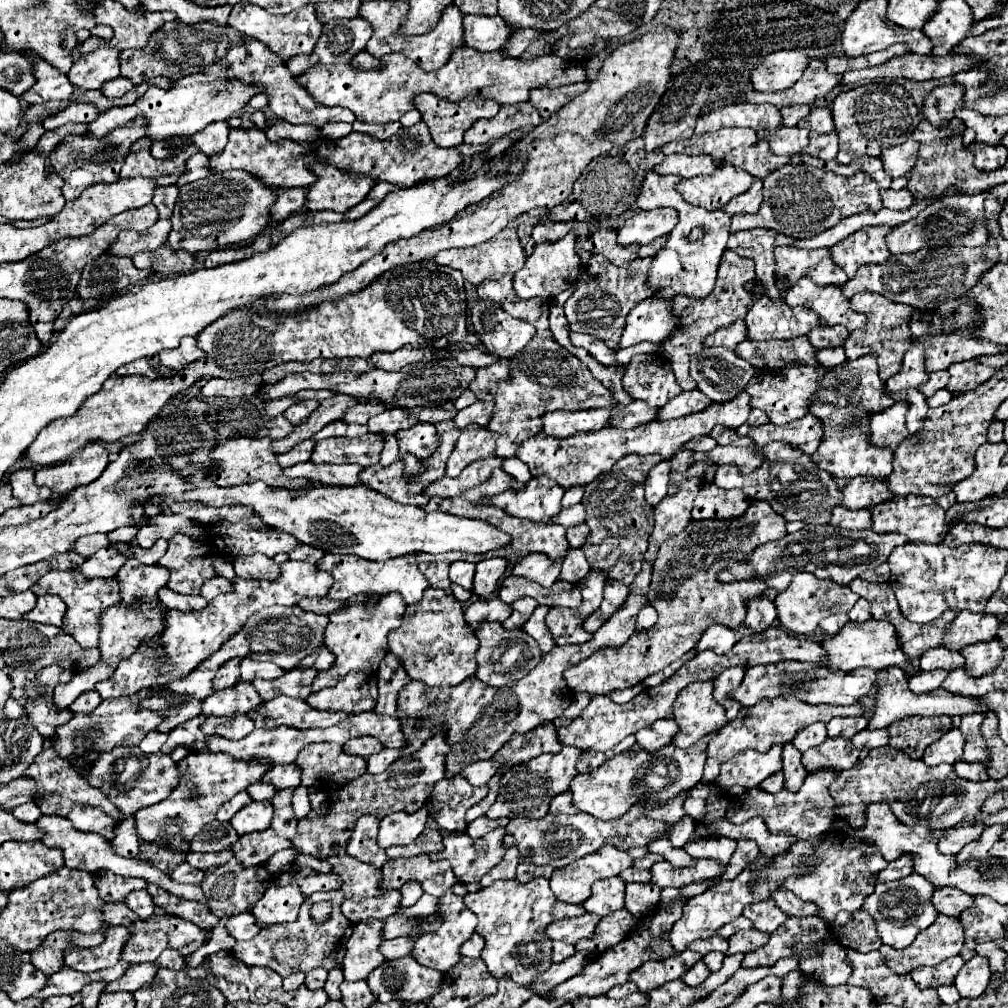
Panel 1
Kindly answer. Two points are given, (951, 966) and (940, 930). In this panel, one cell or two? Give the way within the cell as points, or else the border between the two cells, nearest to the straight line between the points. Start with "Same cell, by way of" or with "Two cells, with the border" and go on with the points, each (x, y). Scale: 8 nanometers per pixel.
Two cells, with the border (908, 977), (915, 968), (919, 968), (921, 966), (936, 966), (937, 964), (940, 964), (941, 962), (947, 960), (948, 958), (960, 954)

